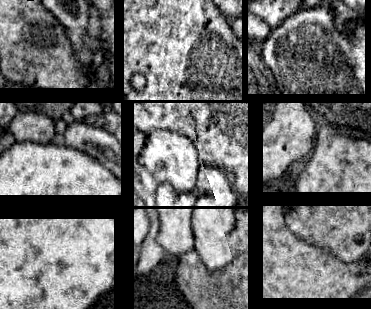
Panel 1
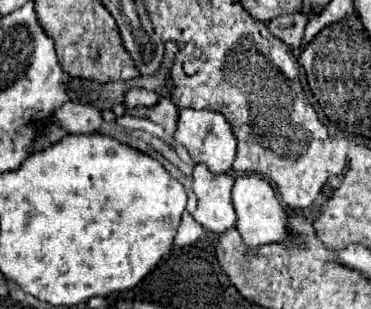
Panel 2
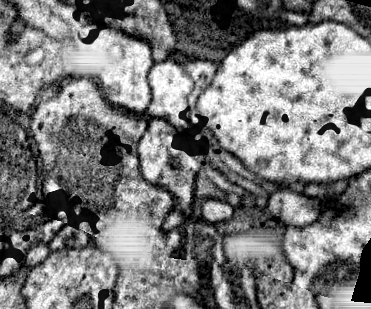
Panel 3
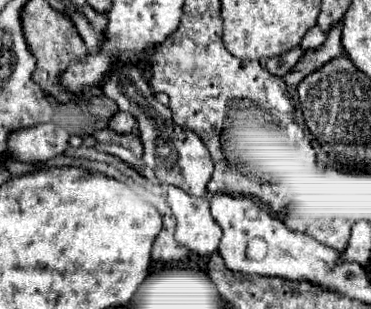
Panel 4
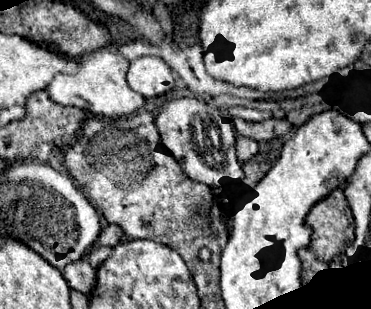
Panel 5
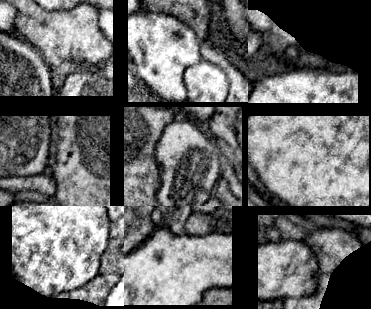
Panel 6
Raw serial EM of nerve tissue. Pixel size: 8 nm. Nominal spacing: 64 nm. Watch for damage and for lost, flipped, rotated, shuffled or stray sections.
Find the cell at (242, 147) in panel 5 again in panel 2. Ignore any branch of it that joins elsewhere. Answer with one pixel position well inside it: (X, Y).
(135, 97)

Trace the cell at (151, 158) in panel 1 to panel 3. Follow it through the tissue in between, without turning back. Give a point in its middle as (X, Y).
(166, 160)

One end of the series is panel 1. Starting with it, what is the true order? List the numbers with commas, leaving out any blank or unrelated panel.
1, 2, 3, 4, 6, 5

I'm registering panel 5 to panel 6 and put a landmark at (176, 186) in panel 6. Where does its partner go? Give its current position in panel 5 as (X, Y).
(205, 160)

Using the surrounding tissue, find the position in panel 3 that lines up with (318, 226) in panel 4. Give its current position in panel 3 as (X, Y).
(51, 58)

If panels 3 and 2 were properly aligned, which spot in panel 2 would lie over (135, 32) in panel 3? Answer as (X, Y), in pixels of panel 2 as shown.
(259, 256)

